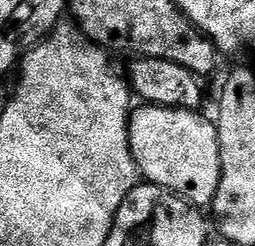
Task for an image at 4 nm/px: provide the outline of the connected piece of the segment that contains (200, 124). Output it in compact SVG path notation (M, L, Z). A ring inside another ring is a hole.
M140 106L131 113L128 121L128 141L139 175L149 184L157 184L175 196L180 196L197 209L204 210L211 205L214 194L218 194L220 181L220 147L216 125L196 110L186 108L157 108Z

